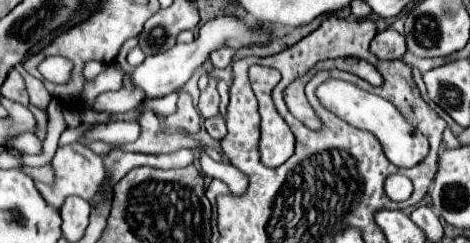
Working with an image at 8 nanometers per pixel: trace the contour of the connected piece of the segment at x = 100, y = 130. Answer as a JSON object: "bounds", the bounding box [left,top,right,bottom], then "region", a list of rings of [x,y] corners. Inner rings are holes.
{"bounds":[86,122,140,144],"region":[[[112,122],[112,124],[104,124],[90,130],[86,136],[92,140],[104,140],[110,144],[128,144],[140,136],[140,124],[138,122]]]}

